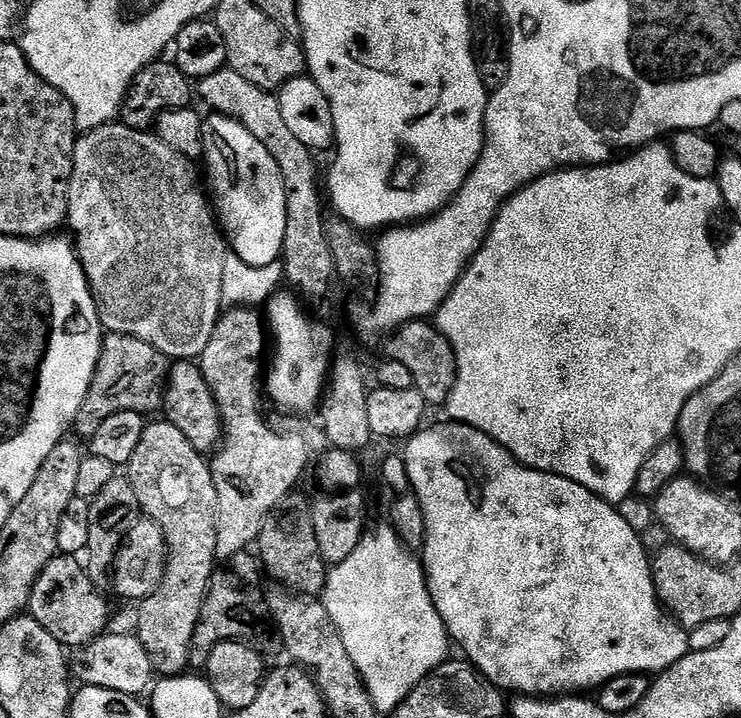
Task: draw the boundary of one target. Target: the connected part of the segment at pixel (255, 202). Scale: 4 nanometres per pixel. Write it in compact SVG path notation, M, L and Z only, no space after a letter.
M209 115L204 122L203 164L208 171L206 188L210 193L210 203L229 249L236 252L238 258L250 266L270 266L270 262L280 260L284 251L284 201L279 195L264 196L266 157L260 145L256 143L254 134L239 127L229 116Z

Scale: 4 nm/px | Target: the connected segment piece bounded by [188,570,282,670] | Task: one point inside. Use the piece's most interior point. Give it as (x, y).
(234, 609)

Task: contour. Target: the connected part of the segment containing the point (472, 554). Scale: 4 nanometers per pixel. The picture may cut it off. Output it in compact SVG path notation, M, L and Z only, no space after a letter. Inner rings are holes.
M455 422L436 424L433 428L421 427L415 436L403 445L402 455L406 474L412 483L411 491L421 504L425 515L425 542L422 549L424 573L428 575L430 598L448 627L448 635L461 648L469 664L478 669L489 682L496 684L508 694L555 698L565 694L580 694L583 688L598 690L610 678L622 674L659 674L688 655L688 632L681 628L656 599L656 587L652 581L650 556L644 552L641 533L632 529L632 524L620 513L619 507L607 500L601 500L586 486L570 482L558 474L527 468L520 460L515 460L494 438Z

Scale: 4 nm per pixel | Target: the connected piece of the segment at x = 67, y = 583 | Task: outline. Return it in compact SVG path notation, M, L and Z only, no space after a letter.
M58 554L48 563L46 570L38 574L27 611L38 623L46 626L46 631L54 634L65 649L79 650L109 631L108 600L100 591L77 557Z

